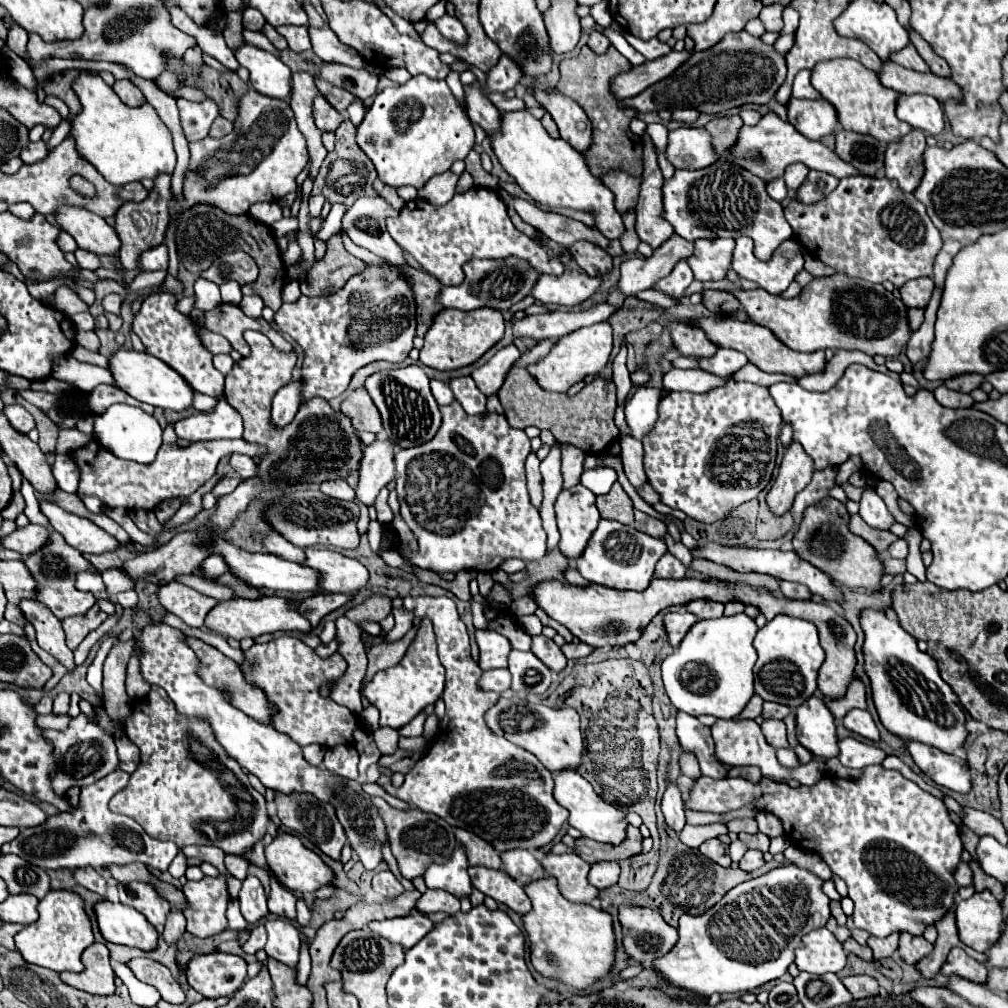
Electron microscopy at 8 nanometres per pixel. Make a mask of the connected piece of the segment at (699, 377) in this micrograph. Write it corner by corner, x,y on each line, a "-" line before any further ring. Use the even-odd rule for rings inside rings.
671,369
663,375
663,389
665,391
691,391
691,393
705,393
723,379
701,369

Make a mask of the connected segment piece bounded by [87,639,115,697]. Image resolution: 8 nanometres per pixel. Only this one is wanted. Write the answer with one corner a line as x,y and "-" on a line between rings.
105,639
105,641
101,643
101,649
97,651
97,657
93,659
93,663
91,663
89,669
87,669
87,681
89,681
89,685
99,693
99,697
101,697
101,679
103,679
101,667
103,667
103,661
105,661
109,649
113,647
113,643
115,643
115,639

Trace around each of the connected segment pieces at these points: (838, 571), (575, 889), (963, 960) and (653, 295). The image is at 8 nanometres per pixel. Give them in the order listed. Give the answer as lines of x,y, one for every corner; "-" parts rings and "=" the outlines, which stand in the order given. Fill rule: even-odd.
823,499
821,503
805,509
805,519
793,537
793,551
827,573
833,581
849,589
869,589
871,593
881,593
881,577
885,575
883,563
877,551
859,535
849,529
851,515
845,505
837,499
=
547,853
541,859
541,865
551,877
559,881
559,889
569,901
591,903
599,895
599,889
587,881
589,863
585,863
575,853
563,853
563,855
=
953,949
949,951
947,955
947,961
943,963
941,967
941,973
943,975
951,975
951,973
957,973
965,979
971,979
975,983
985,983
987,979
987,969
983,963
971,959
963,949
=
654,289
641,291
633,297
637,297
638,299
660,306
664,309
668,309
672,306
678,305
678,303
674,301
671,297

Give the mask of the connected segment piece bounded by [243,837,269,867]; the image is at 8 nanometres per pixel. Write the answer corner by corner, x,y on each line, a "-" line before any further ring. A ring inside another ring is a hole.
265,837
265,839
261,839
261,843
257,843
257,847
253,847
255,851
251,853
249,851
249,855
243,855
245,859
249,859
251,863
255,863
255,865
259,865
259,867
265,867
267,865
267,861
265,861
265,845
269,843
269,839

